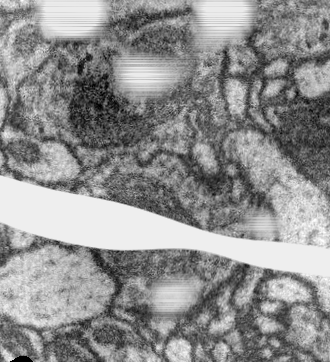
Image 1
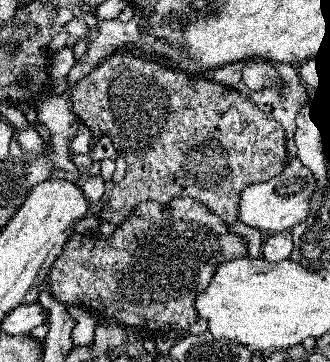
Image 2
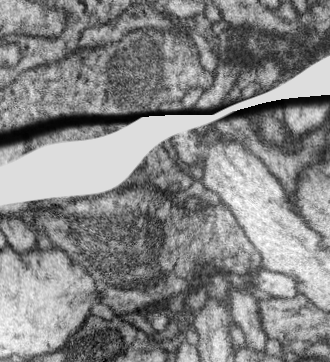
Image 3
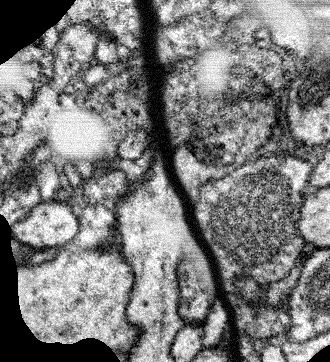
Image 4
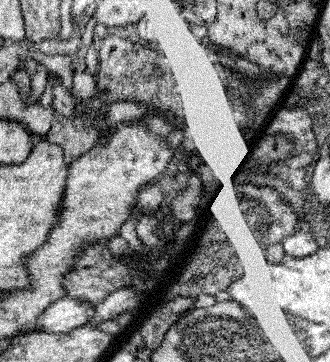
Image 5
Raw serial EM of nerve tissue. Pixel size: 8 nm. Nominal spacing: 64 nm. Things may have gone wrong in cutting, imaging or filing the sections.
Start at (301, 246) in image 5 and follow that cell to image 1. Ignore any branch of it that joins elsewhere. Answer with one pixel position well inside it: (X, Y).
(21, 239)

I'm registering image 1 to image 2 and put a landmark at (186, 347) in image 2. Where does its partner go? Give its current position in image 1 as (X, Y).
(120, 324)

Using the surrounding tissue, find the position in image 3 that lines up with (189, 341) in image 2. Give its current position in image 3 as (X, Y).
(119, 328)

